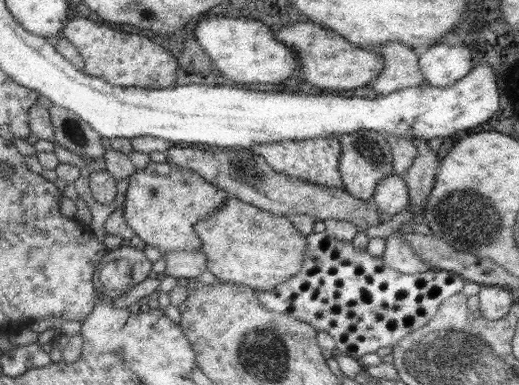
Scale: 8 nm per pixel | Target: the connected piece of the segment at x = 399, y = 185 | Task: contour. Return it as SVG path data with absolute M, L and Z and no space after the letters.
M389 174L379 180L371 201L387 218L399 216L401 210L409 205L408 185L400 175Z

